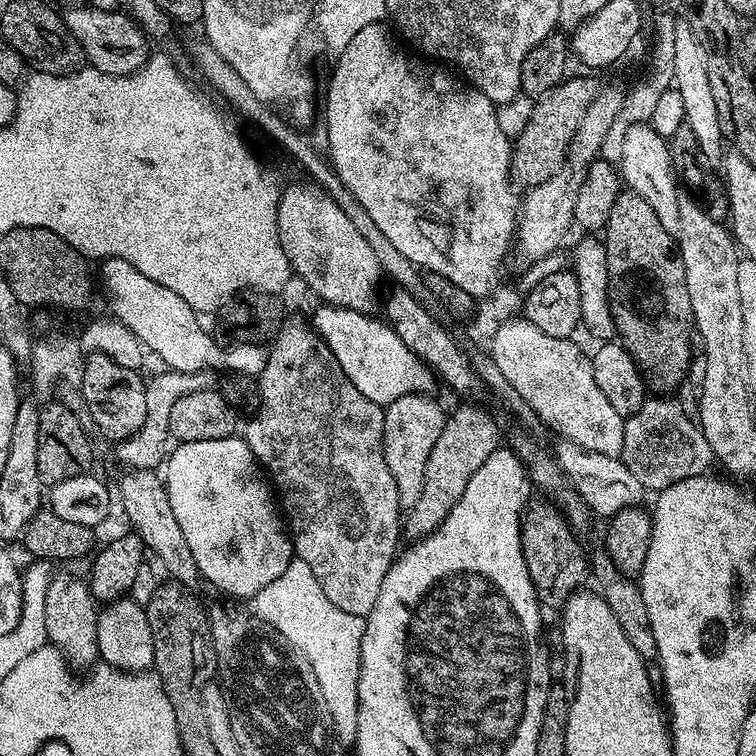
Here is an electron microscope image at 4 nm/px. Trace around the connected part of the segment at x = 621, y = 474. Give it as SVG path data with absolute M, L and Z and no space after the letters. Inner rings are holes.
M563 438L557 439L555 442L557 444L556 448L554 447L554 455L560 471L564 473L568 483L597 517L611 518L614 514L618 514L618 510L635 508L645 503L644 484L634 474L630 474L630 470L619 456L598 454L594 450L586 450Z

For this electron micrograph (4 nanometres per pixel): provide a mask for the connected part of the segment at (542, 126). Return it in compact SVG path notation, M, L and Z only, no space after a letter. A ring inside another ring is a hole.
M576 76L573 80L572 77L565 79L564 83L554 86L533 103L532 120L514 140L512 170L510 173L513 185L524 190L533 188L542 182L546 182L546 178L550 178L559 168L564 167L564 160L568 157L568 147L582 122L582 114L586 114L586 110L590 106L590 102L595 98L597 91L598 84L595 84L594 81L587 80L584 76Z

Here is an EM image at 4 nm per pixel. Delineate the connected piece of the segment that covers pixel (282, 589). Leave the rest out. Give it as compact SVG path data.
M293 559L290 566L270 586L262 586L258 594L251 597L250 608L259 620L264 620L272 628L278 629L280 635L292 645L295 651L305 656L314 670L314 678L318 678L318 686L322 690L322 698L326 698L326 710L330 714L332 724L338 729L341 737L355 737L358 726L358 674L360 673L360 651L362 650L362 634L365 617L346 614L346 610L338 610L330 598L326 598L326 590L314 578L310 566L306 562Z

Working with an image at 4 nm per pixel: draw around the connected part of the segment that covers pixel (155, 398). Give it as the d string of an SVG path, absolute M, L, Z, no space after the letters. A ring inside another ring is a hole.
M161 370L153 380L146 383L146 422L138 434L134 434L128 440L119 441L116 456L128 470L147 468L156 470L165 463L166 453L170 448L170 410L178 398L182 398L191 392L207 392L215 389L217 373L211 370L196 373L173 372L171 370Z

